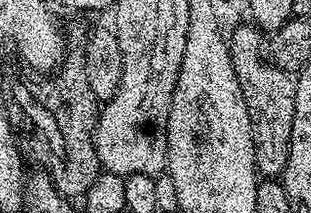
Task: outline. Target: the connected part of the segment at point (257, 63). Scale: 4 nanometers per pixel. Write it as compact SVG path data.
M246 24L229 34L227 43L233 72L240 85L241 96L248 110L255 169L263 176L282 175L287 163L287 141L291 139L293 108L295 107L295 78L288 71L267 61L261 47L265 38L258 26Z

